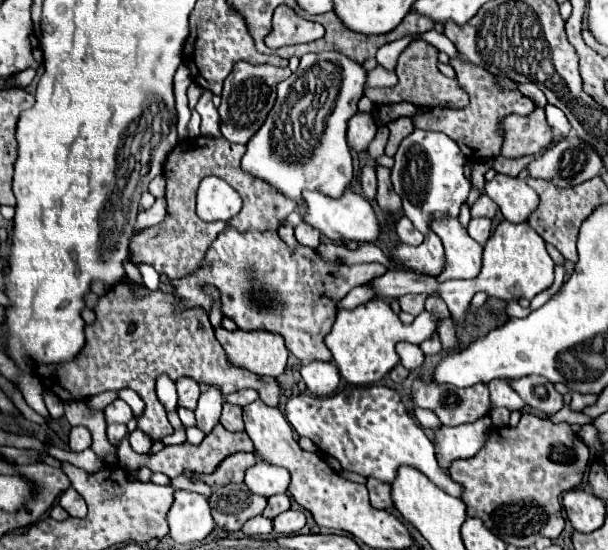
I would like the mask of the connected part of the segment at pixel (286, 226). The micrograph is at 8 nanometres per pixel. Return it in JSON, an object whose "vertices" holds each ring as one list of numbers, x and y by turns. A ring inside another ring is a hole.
{"vertices":[[282,221,282,225,278,227,278,235,280,235,290,247,296,247,296,245,298,245,296,237,292,237,292,235,294,235,294,229,292,229,292,225,290,225,288,221]]}

